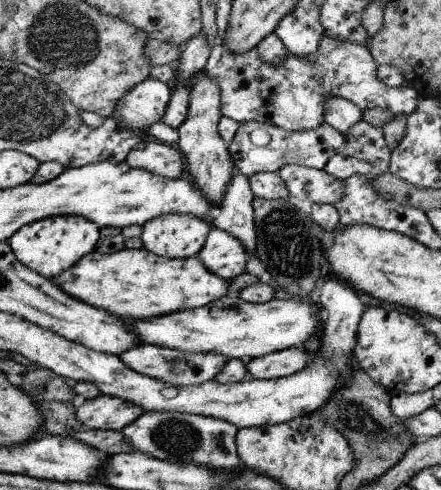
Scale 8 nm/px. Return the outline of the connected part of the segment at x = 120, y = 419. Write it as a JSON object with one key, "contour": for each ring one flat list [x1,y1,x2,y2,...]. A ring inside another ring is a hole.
{"contour":[[100,394,92,400,80,400,76,418,87,428,119,430,128,426,146,411,129,400]]}

